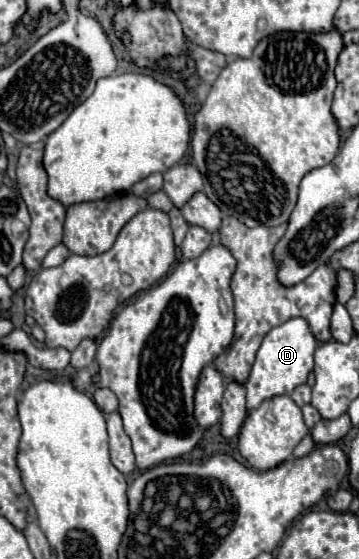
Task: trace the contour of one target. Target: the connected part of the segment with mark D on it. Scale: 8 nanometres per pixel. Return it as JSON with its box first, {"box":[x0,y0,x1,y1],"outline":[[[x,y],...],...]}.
{"box":[245,317,317,409],"outline":[[[295,317],[289,319],[277,327],[273,327],[259,351],[257,351],[257,359],[253,363],[251,375],[245,381],[245,389],[247,389],[247,409],[257,409],[261,405],[263,399],[275,397],[275,395],[289,395],[291,389],[295,389],[297,385],[307,381],[307,373],[313,371],[313,353],[317,349],[317,341],[311,335],[305,319]]]}

